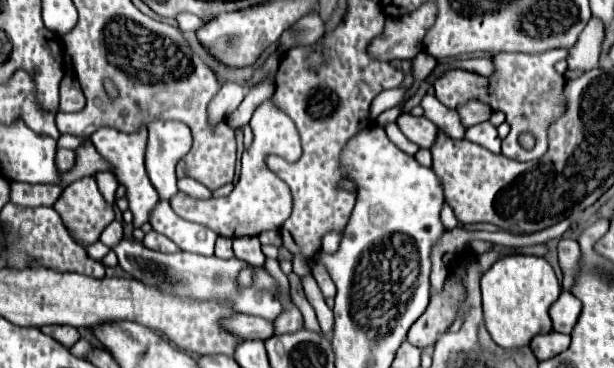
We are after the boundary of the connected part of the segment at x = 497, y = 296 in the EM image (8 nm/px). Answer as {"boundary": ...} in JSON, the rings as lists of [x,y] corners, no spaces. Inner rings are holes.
{"boundary":[[[506,255],[498,259],[480,279],[484,323],[496,345],[504,349],[524,347],[538,333],[552,331],[548,307],[558,299],[560,285],[554,269],[544,257]]]}

